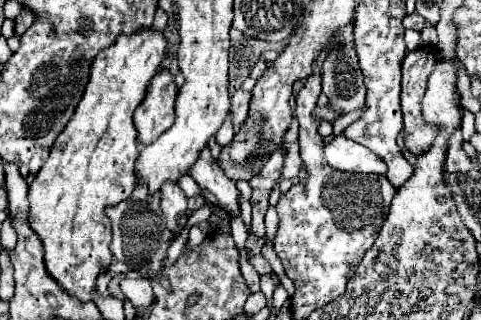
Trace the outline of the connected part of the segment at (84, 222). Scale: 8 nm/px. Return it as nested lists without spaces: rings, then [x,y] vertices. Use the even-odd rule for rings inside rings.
[[[139,30],[133,36],[123,34],[113,46],[109,46],[109,50],[101,50],[101,54],[97,54],[97,58],[93,60],[89,86],[85,88],[83,100],[77,106],[77,114],[73,114],[69,126],[65,126],[65,130],[57,136],[49,158],[29,186],[29,226],[43,242],[45,268],[69,296],[75,296],[81,302],[99,298],[95,280],[101,270],[113,262],[113,254],[109,250],[111,222],[105,218],[103,210],[129,198],[129,194],[133,192],[135,160],[139,156],[133,110],[141,104],[151,78],[159,72],[165,50],[167,40],[161,32],[155,30]]]

